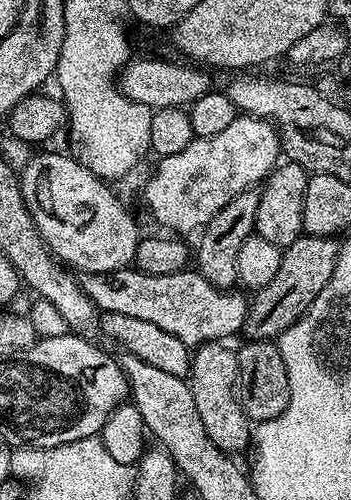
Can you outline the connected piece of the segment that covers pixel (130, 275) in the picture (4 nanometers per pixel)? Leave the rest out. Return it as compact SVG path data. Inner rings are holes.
M137 268L117 270L111 274L90 272L81 279L81 284L82 291L93 300L102 314L136 316L139 320L148 320L156 324L156 328L164 328L164 332L176 336L176 340L184 340L184 344L191 348L203 346L206 342L230 340L234 333L237 335L241 331L248 309L245 293L234 294L235 292L230 290L216 288L208 284L208 280L204 280L204 276L194 268L187 268L168 276L152 276Z

